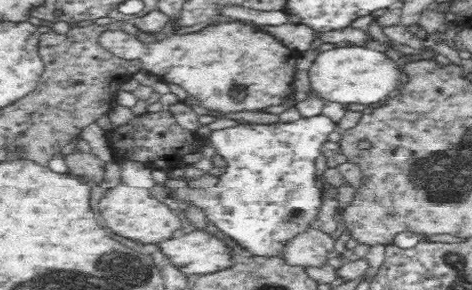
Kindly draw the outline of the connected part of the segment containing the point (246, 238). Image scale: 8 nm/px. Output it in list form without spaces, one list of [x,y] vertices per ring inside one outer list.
[[[325,115],[303,118],[290,123],[252,124],[245,123],[214,130],[203,146],[215,148],[216,153],[227,162],[225,173],[219,177],[219,183],[212,189],[205,191],[202,188],[179,188],[177,202],[189,202],[199,206],[206,218],[219,230],[235,240],[251,255],[266,258],[281,257],[285,244],[297,232],[309,230],[312,225],[318,225],[319,212],[322,205],[322,189],[316,186],[315,161],[321,156],[321,147],[336,124]]]

